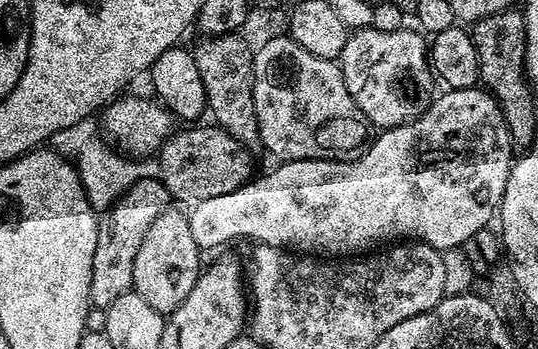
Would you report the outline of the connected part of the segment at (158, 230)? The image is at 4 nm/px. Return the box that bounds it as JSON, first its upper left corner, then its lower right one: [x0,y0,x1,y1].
[133,208,201,316]

